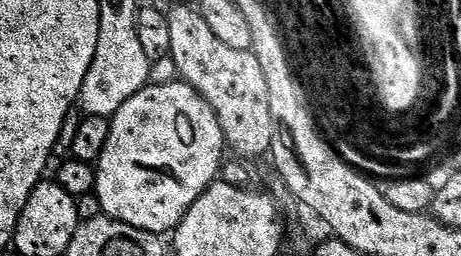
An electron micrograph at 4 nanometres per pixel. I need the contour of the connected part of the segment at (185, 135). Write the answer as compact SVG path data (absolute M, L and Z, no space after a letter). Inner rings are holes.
M153 82L121 105L111 116L108 140L98 154L100 163L94 195L100 198L100 207L104 210L101 212L107 218L151 231L157 237L163 236L163 231L175 232L194 201L198 201L200 194L217 182L219 175L216 174L220 171L220 162L226 152L222 125L214 108L188 83L175 82Z

